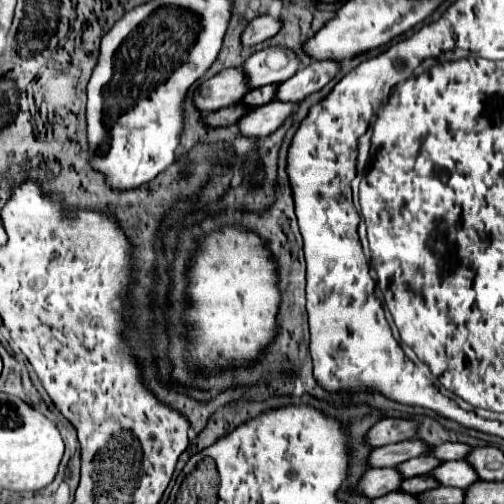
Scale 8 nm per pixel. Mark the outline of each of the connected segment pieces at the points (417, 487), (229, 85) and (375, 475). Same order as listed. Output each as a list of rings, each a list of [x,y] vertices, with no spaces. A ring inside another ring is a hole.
[[[420,475],[420,477],[414,477],[414,479],[406,479],[402,483],[402,489],[408,489],[408,493],[424,493],[424,491],[434,489],[438,485],[440,483],[436,479],[432,479],[430,475]]]
[[[230,67],[220,71],[212,79],[204,81],[194,93],[194,103],[202,111],[218,111],[222,107],[240,103],[246,93],[248,93],[246,73],[242,69]]]
[[[370,469],[360,481],[360,493],[376,499],[394,489],[400,489],[402,475],[398,469]]]

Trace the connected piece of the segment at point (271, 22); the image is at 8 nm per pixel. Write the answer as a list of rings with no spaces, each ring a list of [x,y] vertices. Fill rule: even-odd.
[[[260,15],[242,33],[242,43],[244,45],[258,45],[258,43],[274,37],[280,29],[282,29],[282,19],[280,17]]]

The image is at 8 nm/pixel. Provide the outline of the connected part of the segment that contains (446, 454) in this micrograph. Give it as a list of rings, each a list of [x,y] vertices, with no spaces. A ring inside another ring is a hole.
[[[442,443],[442,445],[432,447],[430,453],[436,457],[442,457],[442,461],[450,461],[450,459],[468,457],[470,451],[472,451],[472,447],[466,443]]]

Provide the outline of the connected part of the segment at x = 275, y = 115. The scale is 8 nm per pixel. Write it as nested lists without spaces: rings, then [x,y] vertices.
[[[270,101],[262,107],[254,107],[250,109],[248,115],[244,115],[238,121],[240,133],[250,137],[268,137],[272,135],[290,115],[294,113],[294,105],[292,103],[284,103],[284,101]]]

